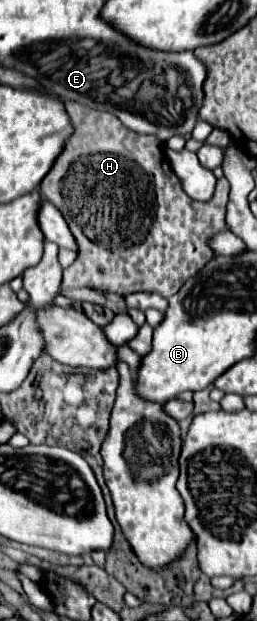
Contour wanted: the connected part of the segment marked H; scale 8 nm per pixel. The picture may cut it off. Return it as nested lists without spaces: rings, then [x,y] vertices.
[[[65,102],[65,112],[73,124],[73,134],[67,138],[53,168],[39,184],[39,192],[63,214],[79,248],[77,260],[63,270],[61,284],[65,288],[103,288],[121,296],[155,292],[163,298],[171,298],[193,274],[217,256],[209,242],[215,234],[229,230],[225,220],[229,200],[227,178],[217,180],[211,200],[193,200],[183,192],[179,178],[163,154],[161,140],[155,134],[133,132],[125,128],[117,116],[79,102]]]

